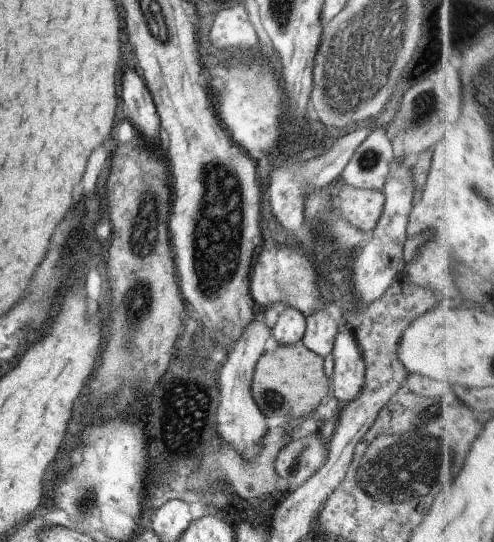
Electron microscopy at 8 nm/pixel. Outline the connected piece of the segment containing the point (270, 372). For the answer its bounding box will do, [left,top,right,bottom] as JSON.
[250,341,330,419]

